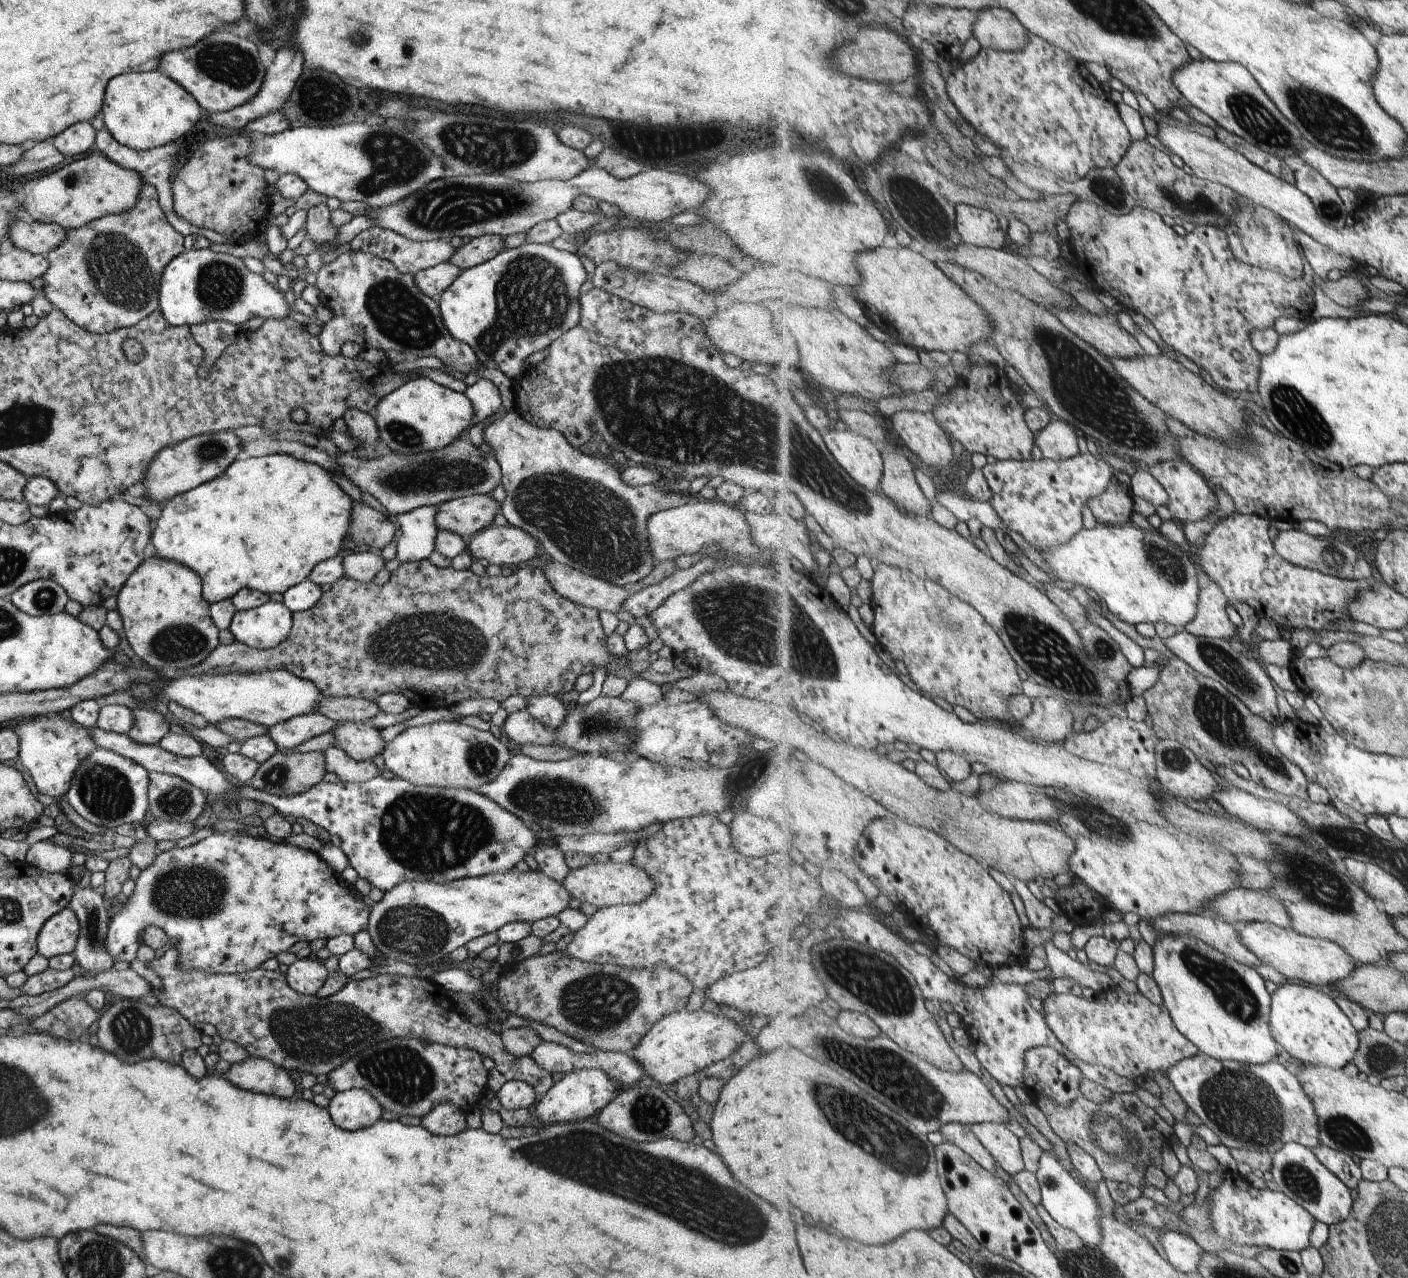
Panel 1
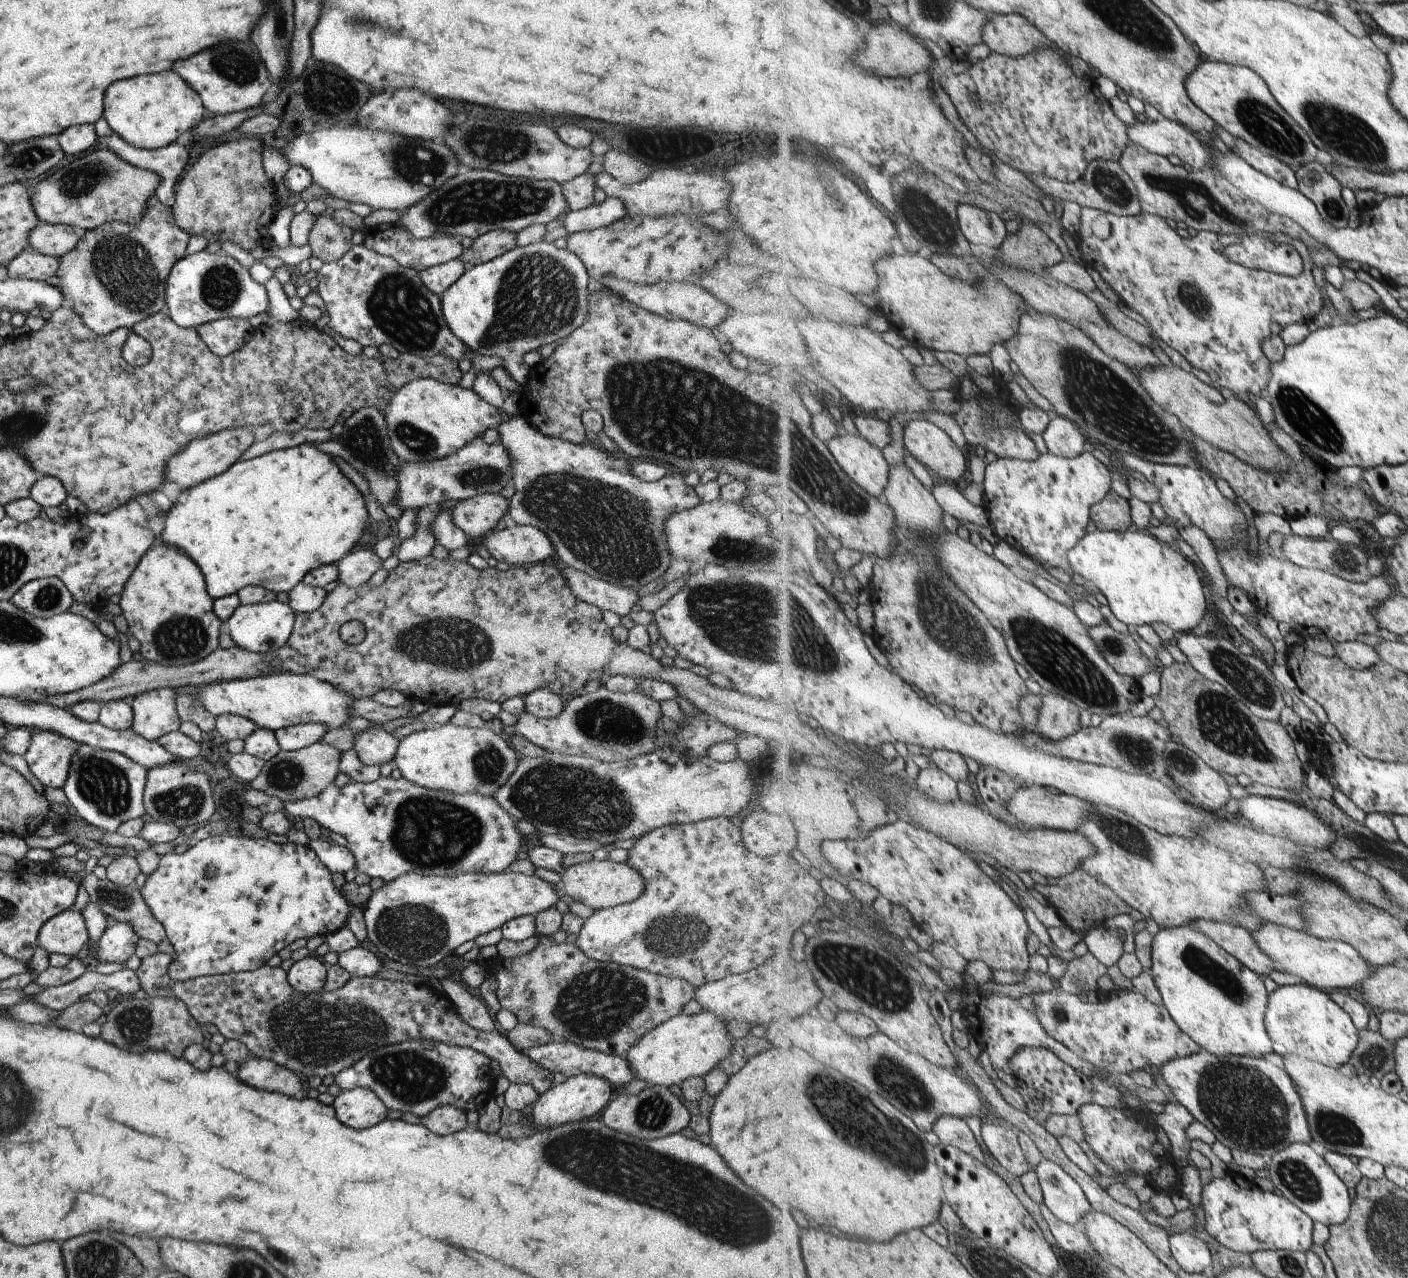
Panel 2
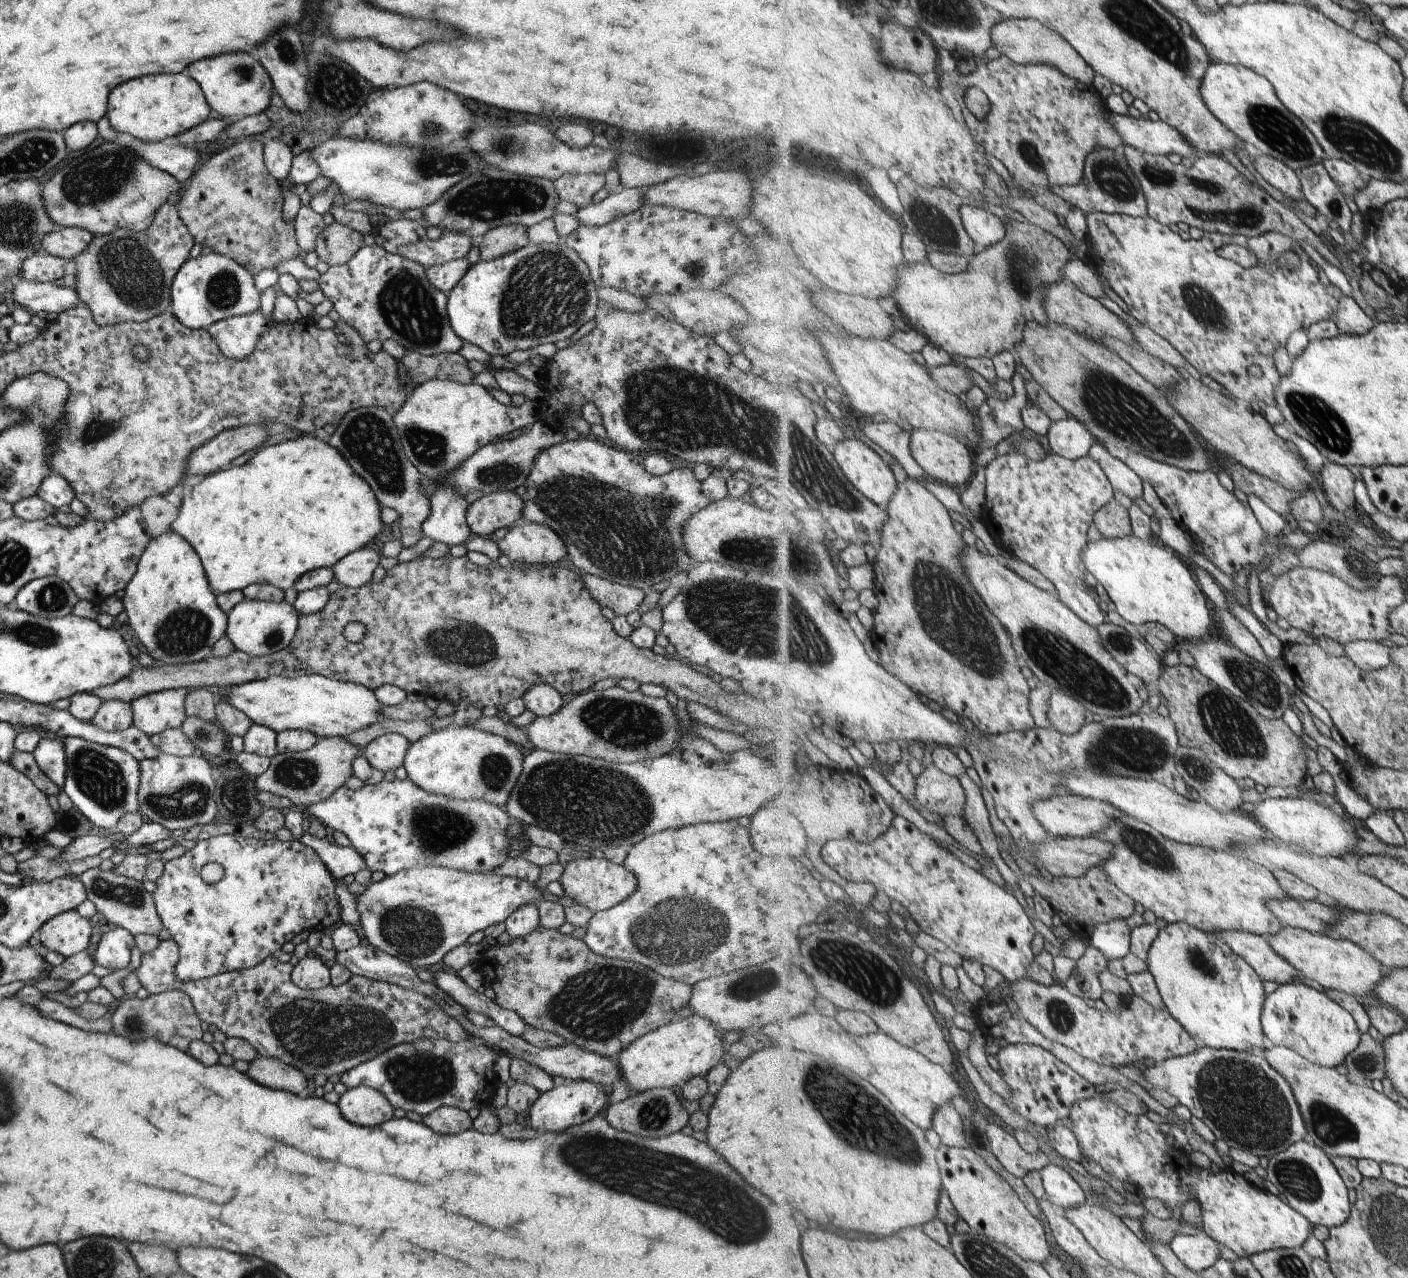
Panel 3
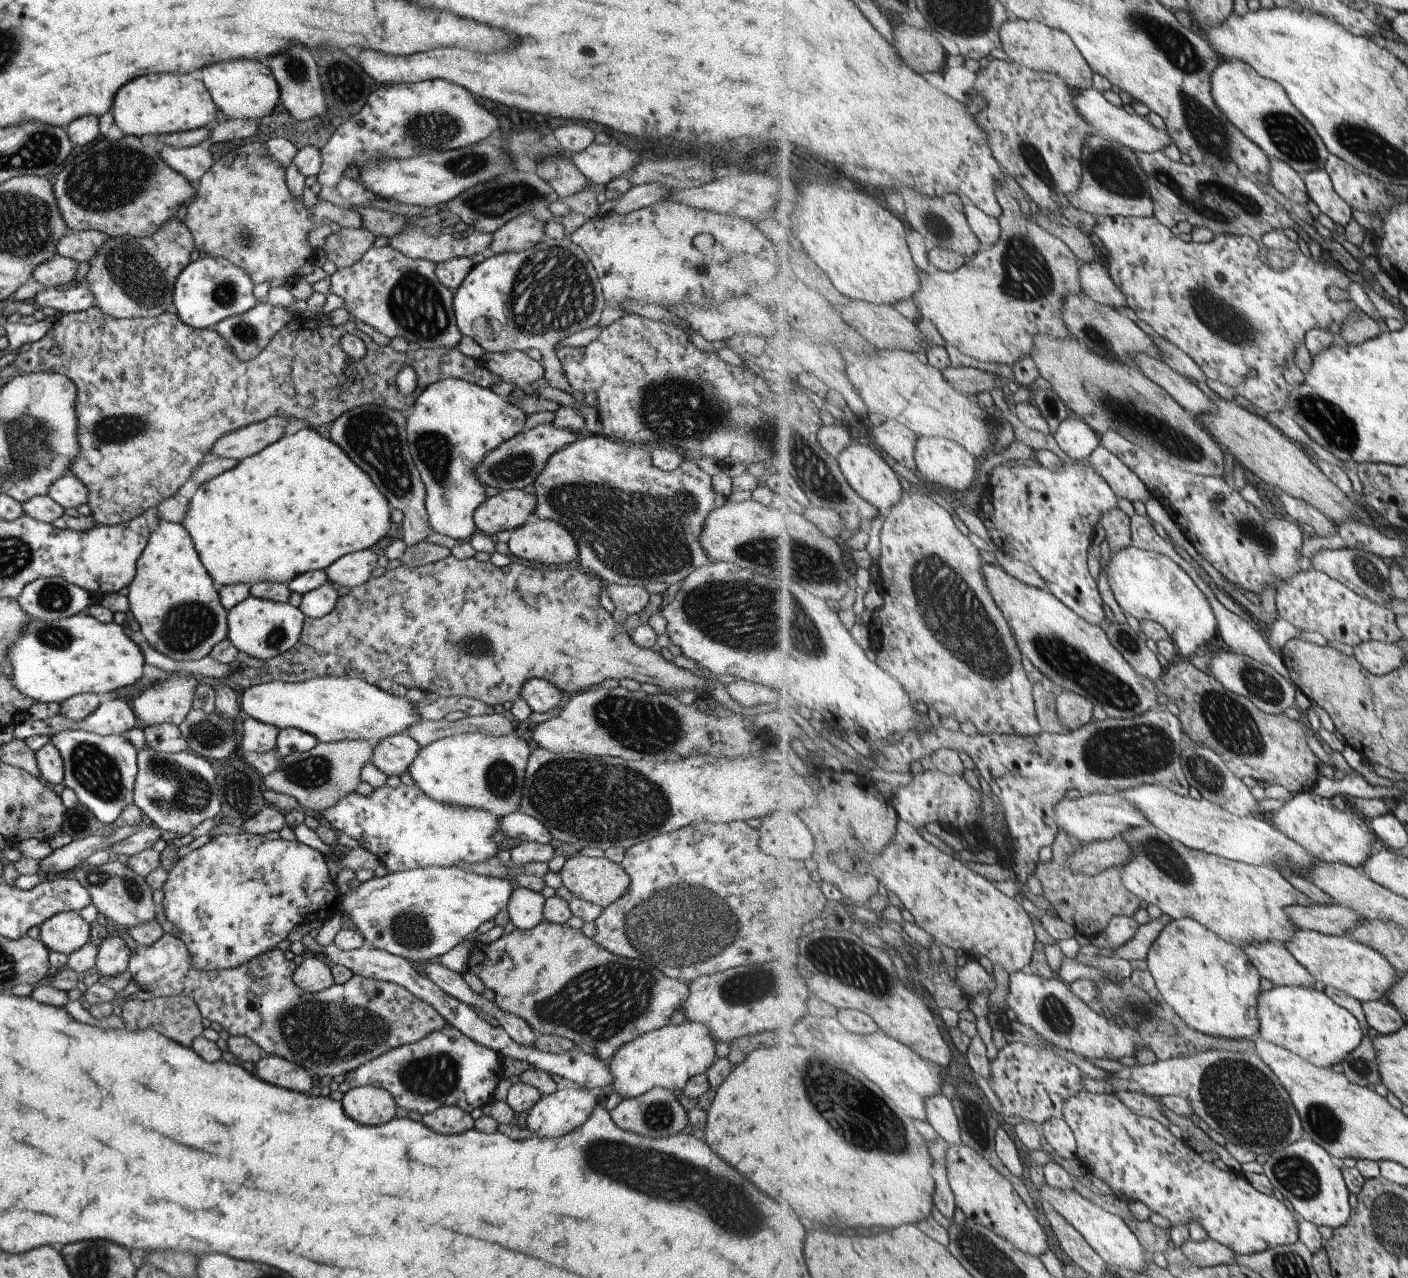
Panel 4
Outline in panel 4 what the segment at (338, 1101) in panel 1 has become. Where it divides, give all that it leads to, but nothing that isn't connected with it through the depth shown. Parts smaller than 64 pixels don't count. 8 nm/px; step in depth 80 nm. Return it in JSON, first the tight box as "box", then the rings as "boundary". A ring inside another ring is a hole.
{"box":[342,1085,395,1124],"boundary":[[[365,1085],[350,1088],[342,1096],[343,1112],[359,1124],[383,1124],[395,1117],[395,1101],[385,1089]]]}

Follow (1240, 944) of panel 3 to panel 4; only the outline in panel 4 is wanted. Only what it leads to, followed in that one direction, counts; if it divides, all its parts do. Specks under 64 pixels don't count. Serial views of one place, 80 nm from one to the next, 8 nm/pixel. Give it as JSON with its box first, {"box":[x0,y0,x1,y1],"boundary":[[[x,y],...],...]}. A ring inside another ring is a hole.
{"box":[1243,943,1317,988],"boundary":[[[1255,943],[1243,947],[1255,963],[1262,976],[1273,986],[1291,985],[1292,987],[1315,988],[1317,979],[1298,961],[1298,958],[1283,943]]]}

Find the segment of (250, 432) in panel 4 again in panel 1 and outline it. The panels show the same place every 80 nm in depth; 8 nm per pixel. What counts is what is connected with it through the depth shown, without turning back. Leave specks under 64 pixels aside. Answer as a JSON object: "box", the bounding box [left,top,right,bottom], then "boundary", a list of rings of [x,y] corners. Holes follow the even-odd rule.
{"box":[141,431,242,503],"boundary":[[[217,431],[214,433],[195,435],[173,446],[161,449],[146,470],[146,477],[141,482],[145,486],[143,495],[149,496],[153,502],[165,503],[175,495],[187,492],[189,489],[209,482],[219,476],[242,450],[242,442],[232,431]]]}

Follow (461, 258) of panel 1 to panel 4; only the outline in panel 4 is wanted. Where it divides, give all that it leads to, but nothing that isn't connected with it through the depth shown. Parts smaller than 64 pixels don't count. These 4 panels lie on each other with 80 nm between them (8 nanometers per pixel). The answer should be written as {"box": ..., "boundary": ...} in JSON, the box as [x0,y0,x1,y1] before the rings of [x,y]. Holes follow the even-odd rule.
{"box":[490,212,545,253],"boundary":[[[525,212],[508,220],[503,226],[492,232],[490,249],[497,253],[522,251],[545,239],[545,223]]]}

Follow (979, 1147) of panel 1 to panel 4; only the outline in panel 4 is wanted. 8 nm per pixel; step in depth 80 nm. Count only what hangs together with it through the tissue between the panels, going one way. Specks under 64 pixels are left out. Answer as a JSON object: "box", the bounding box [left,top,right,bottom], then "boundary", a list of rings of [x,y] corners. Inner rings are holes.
{"box":[926,1093,961,1145],"boundary":[[[941,1093],[926,1098],[926,1120],[949,1145],[961,1145],[961,1126],[952,1100]]]}

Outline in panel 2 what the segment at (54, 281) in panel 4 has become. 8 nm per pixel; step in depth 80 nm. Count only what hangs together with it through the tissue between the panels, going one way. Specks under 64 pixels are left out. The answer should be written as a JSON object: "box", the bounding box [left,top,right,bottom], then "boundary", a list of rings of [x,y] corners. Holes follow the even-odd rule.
{"box":[5,245,58,281],"boundary":[[[27,245],[5,268],[9,279],[44,281],[56,274],[58,264],[57,257],[41,254],[31,245]]]}

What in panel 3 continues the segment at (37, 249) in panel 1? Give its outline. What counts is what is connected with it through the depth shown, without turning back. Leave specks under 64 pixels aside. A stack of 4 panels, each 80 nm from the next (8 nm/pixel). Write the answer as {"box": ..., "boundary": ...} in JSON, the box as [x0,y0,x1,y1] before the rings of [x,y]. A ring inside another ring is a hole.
{"box":[42,227,94,263],"boundary":[[[77,227],[56,228],[42,240],[42,250],[71,263],[94,236],[88,230]]]}

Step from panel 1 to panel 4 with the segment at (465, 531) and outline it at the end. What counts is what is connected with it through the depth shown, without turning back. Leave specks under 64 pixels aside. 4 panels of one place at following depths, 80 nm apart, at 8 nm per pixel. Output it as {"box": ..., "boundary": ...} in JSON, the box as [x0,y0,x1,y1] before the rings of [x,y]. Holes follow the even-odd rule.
{"box":[474,489,536,537],"boundary":[[[523,489],[491,493],[474,512],[476,532],[494,537],[501,530],[513,531],[535,518],[536,498]]]}

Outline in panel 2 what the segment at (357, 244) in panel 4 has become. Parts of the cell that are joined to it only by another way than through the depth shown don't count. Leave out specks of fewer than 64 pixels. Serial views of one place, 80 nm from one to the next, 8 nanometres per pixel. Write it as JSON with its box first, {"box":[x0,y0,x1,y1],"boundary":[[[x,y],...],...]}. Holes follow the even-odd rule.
{"box":[309,214,353,263],"boundary":[[[323,214],[314,216],[316,221],[309,231],[310,256],[323,263],[337,262],[350,248],[353,229],[337,224]]]}

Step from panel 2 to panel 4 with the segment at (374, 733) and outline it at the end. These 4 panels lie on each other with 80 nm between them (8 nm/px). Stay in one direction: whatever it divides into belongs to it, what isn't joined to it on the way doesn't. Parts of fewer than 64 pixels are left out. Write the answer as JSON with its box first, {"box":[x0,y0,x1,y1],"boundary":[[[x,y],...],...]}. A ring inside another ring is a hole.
{"box":[370,734,421,776],"boundary":[[[407,734],[393,735],[373,745],[370,762],[385,776],[400,776],[409,768],[421,747]]]}

